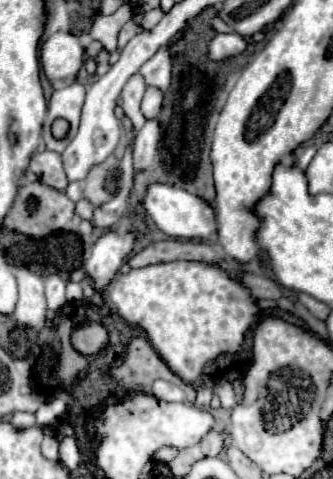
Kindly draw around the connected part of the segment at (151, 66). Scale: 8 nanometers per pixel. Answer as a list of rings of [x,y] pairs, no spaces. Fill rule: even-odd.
[[[186,22],[186,28],[182,28],[182,32],[178,32],[178,36],[174,36],[174,40],[170,40],[170,44],[164,44],[146,64],[142,64],[140,74],[144,76],[144,80],[146,80],[148,86],[156,86],[162,92],[168,90],[168,86],[170,86],[170,68],[172,68],[170,46],[174,42],[178,42],[184,36],[186,30],[188,30],[188,22]]]

